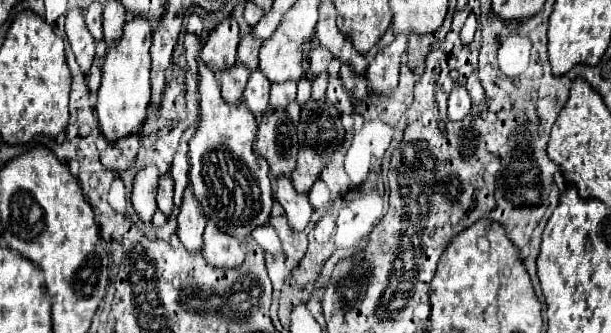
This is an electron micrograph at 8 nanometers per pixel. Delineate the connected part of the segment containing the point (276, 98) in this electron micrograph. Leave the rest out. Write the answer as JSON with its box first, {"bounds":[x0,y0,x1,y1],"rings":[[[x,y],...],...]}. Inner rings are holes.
{"bounds":[271,80,297,108],"rings":[[[287,80],[285,84],[271,84],[271,108],[279,108],[279,106],[287,106],[291,100],[295,100],[297,94],[297,84],[293,84],[293,80]]]}

